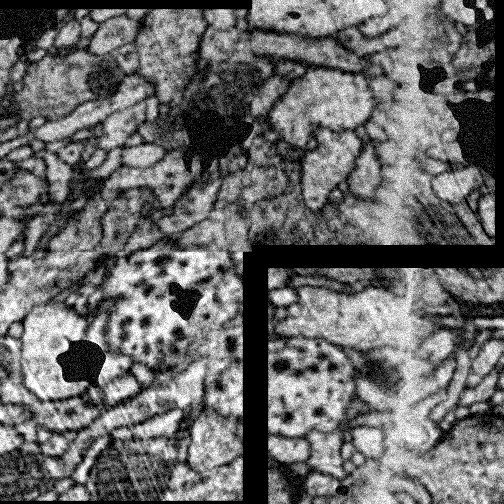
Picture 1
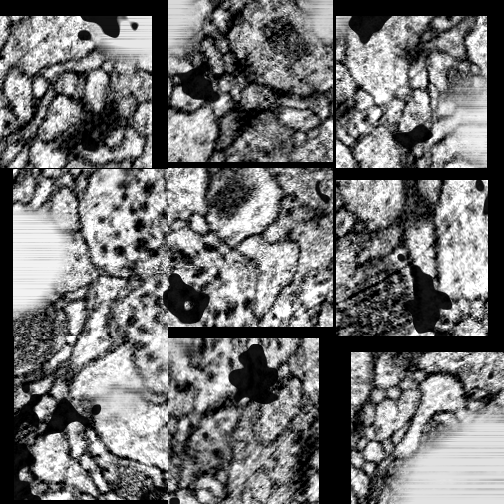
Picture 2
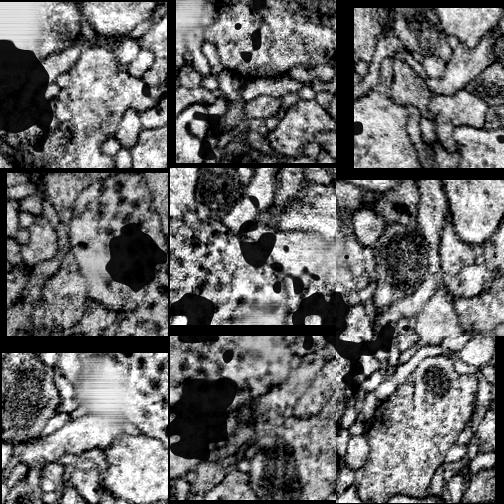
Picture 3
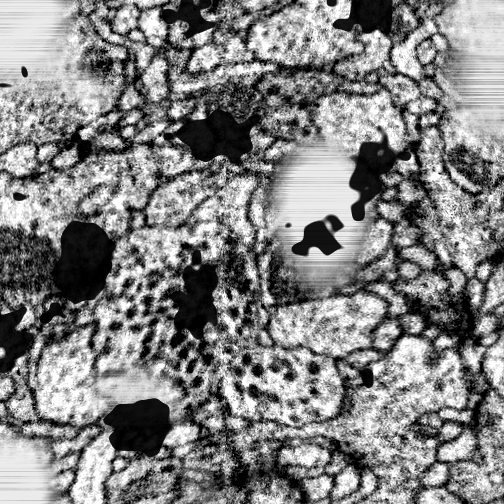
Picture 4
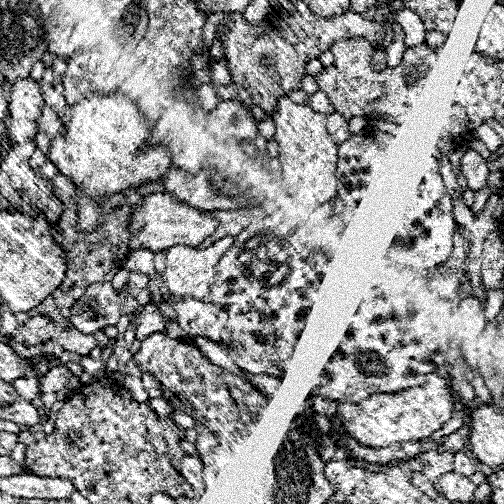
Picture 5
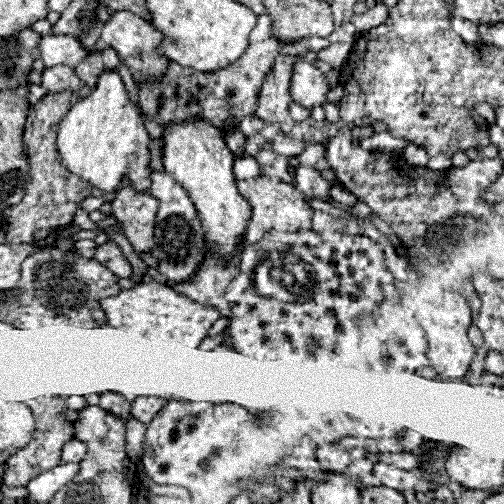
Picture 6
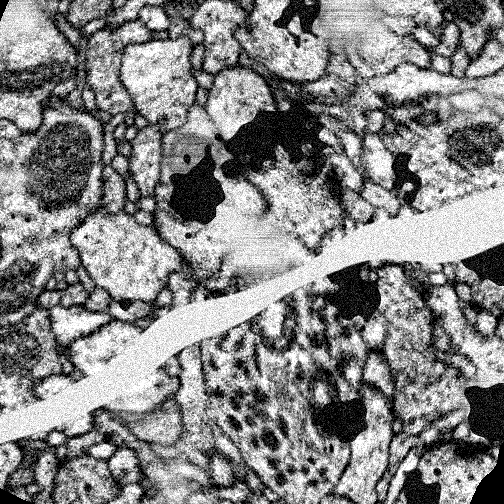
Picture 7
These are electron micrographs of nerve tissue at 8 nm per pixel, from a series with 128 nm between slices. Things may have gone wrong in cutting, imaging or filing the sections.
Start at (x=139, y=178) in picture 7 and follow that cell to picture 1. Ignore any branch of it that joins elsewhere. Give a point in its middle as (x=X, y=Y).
(x=333, y=158)

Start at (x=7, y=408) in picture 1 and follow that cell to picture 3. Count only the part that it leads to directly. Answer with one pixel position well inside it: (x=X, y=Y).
(x=86, y=477)

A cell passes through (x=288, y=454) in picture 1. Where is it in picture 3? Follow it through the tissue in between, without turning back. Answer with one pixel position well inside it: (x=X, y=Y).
(x=43, y=243)

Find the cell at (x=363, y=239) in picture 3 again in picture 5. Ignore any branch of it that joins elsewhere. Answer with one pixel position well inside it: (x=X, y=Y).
(x=136, y=284)

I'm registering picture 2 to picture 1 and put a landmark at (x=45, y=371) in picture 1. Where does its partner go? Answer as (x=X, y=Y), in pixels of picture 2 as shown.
(x=127, y=433)

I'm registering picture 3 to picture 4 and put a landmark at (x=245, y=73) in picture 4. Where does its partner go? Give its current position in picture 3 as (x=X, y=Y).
(x=439, y=251)

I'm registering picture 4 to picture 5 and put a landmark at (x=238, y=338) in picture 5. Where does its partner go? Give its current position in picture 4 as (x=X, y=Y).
(x=144, y=248)

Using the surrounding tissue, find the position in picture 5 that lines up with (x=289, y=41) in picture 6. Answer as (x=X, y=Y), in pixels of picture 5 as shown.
(x=51, y=335)

